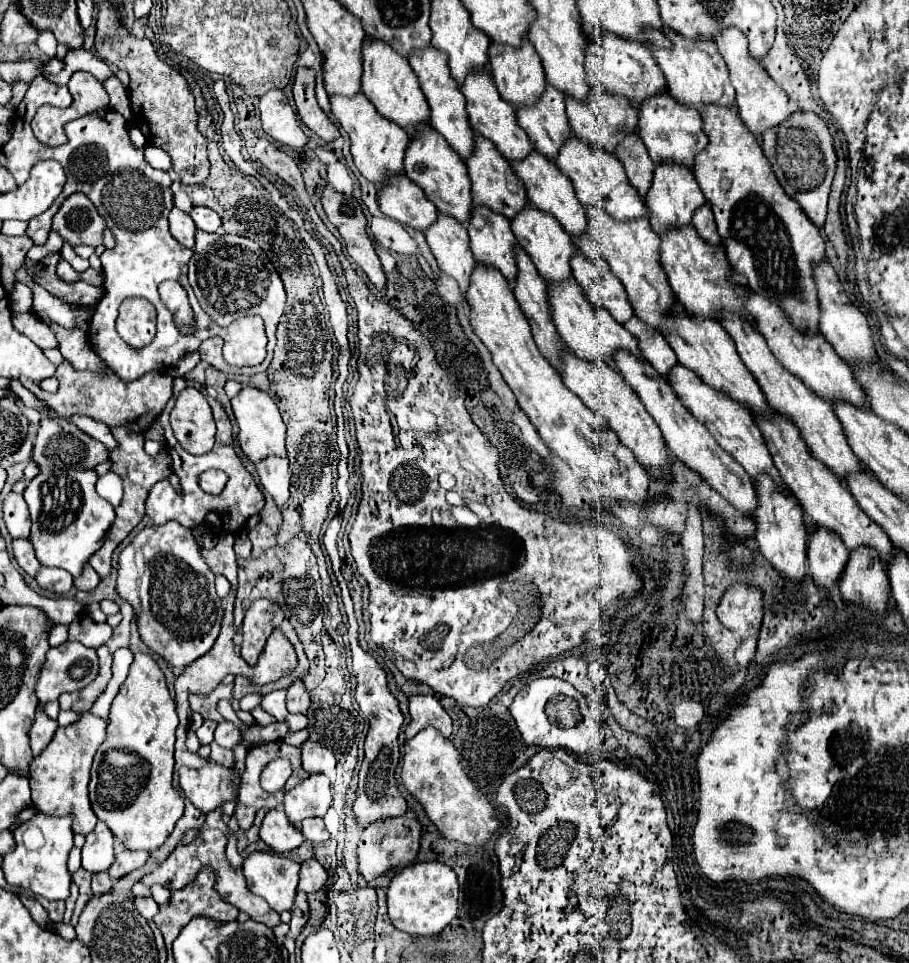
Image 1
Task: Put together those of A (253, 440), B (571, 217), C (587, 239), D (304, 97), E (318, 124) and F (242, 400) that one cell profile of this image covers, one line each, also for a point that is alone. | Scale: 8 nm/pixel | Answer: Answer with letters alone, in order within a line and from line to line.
A F
B
C
D E

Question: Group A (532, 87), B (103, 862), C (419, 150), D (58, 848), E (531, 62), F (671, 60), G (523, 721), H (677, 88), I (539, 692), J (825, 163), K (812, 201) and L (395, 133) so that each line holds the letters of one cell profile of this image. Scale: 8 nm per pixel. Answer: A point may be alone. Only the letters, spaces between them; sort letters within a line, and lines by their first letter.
A E
B
C
D
F H
G I
J K
L

